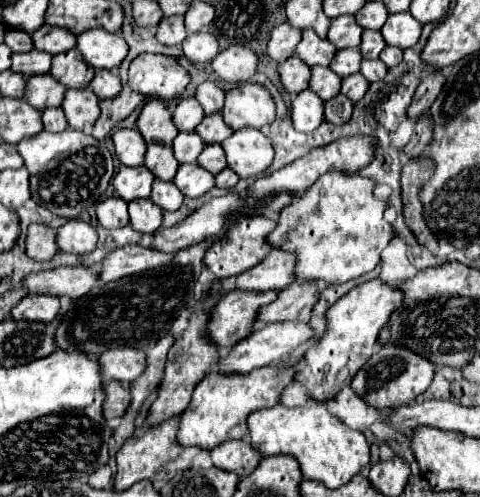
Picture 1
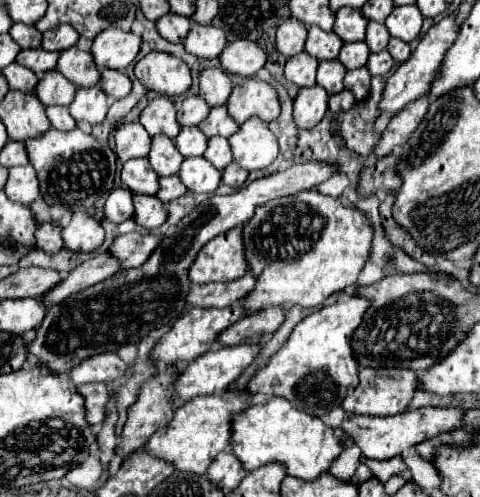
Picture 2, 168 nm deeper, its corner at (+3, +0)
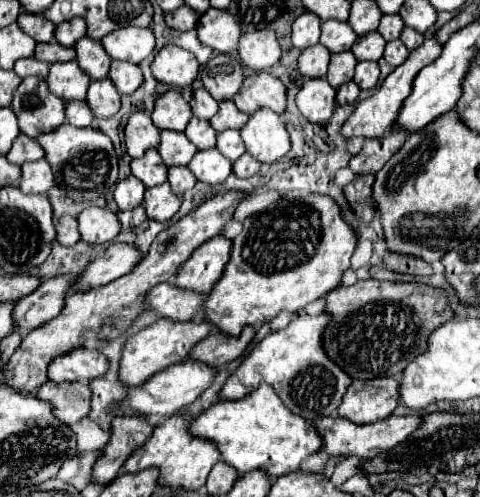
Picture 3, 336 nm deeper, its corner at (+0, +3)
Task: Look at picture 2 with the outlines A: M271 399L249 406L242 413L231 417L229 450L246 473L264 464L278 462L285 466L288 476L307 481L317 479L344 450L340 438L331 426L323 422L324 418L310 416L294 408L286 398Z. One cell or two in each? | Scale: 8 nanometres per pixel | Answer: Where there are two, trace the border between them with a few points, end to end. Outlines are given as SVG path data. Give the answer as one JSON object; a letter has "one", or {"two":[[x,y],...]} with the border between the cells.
{"A":"one"}

